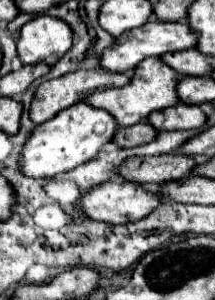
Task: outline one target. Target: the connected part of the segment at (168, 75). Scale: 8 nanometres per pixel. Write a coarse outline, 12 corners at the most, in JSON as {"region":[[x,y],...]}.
{"region":[[146,58],[122,88],[82,102],[112,114],[118,126],[144,122],[178,102],[180,76]]}

